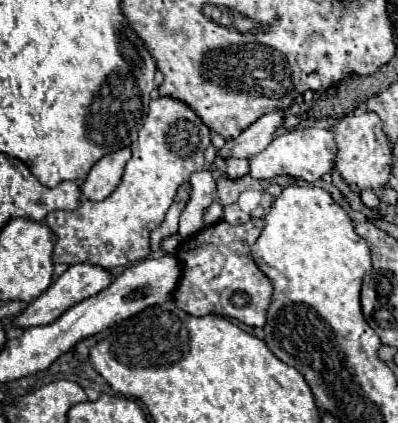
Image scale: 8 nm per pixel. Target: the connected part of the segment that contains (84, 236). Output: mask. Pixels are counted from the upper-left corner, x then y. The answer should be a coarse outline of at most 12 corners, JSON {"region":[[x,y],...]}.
{"region":[[151,101],[117,189],[51,211],[53,263],[125,267],[151,253],[209,127]]}

